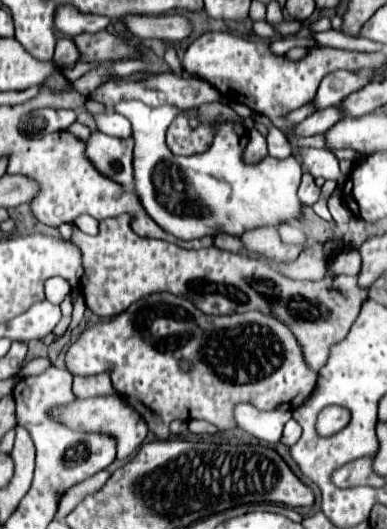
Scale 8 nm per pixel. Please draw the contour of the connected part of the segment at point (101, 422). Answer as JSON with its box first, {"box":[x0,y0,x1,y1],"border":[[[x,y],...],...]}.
{"box":[60,396,148,460],"border":[[[102,396],[102,398],[78,398],[78,402],[72,402],[68,408],[60,408],[60,420],[66,420],[72,428],[76,430],[86,430],[86,432],[106,432],[116,436],[118,440],[118,460],[126,460],[128,456],[136,454],[136,450],[144,444],[148,436],[148,424],[136,410],[124,402],[120,396]]]}

